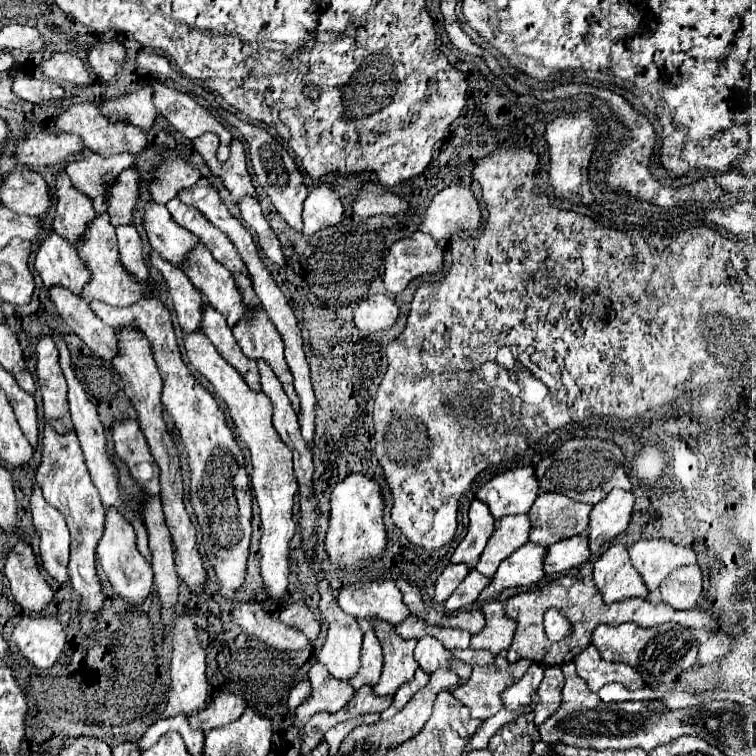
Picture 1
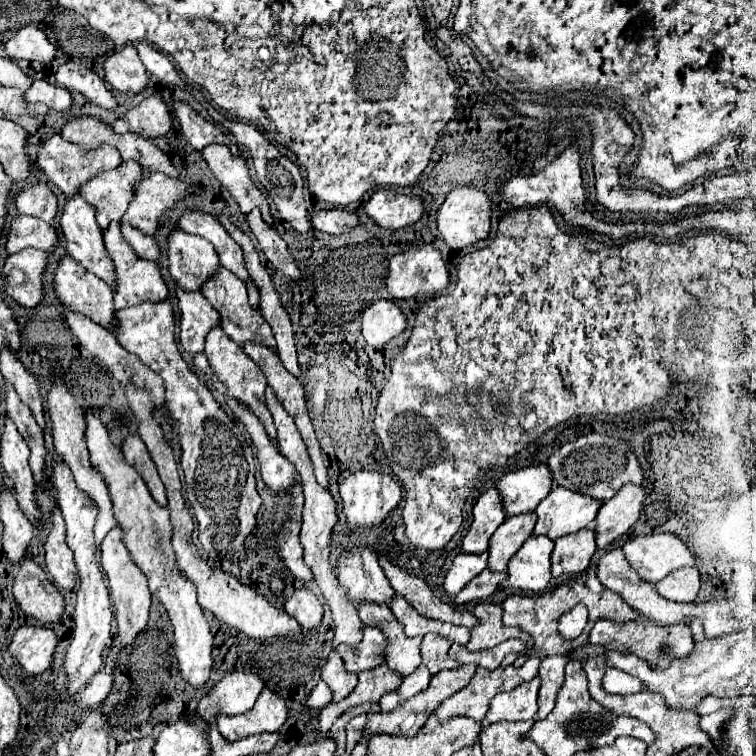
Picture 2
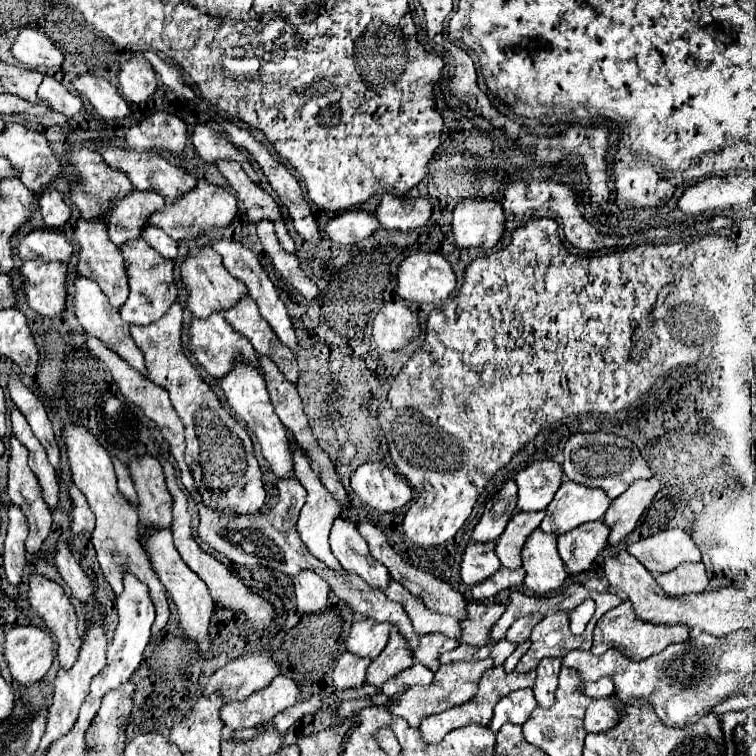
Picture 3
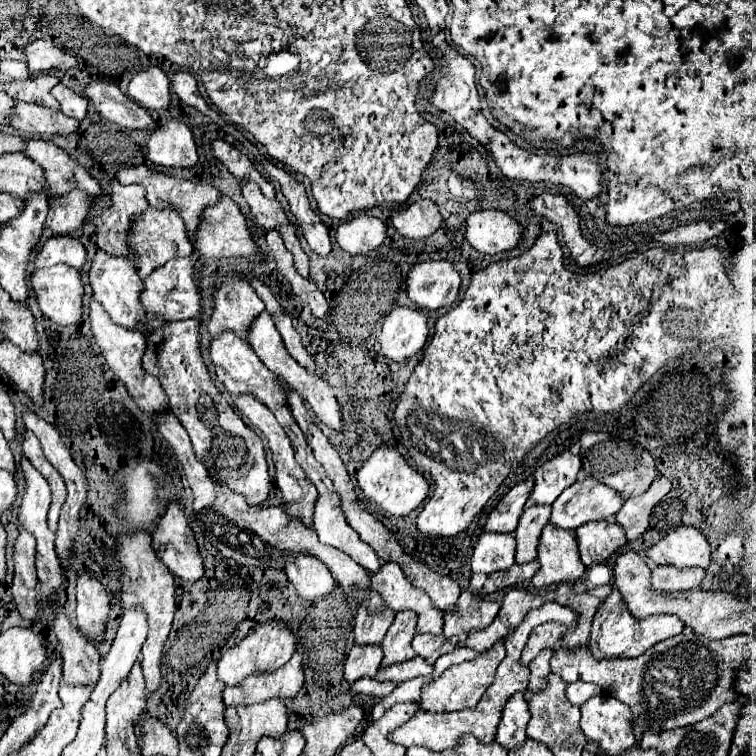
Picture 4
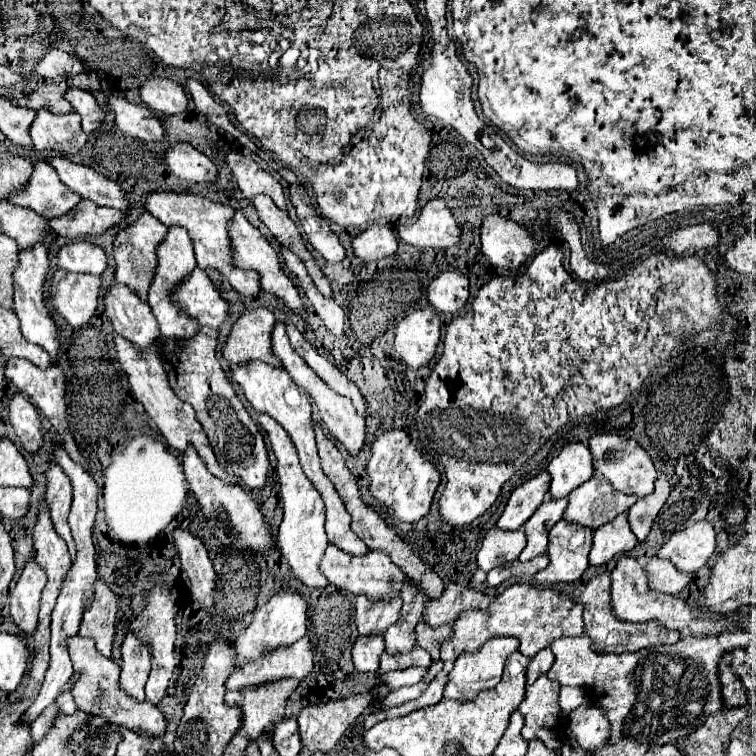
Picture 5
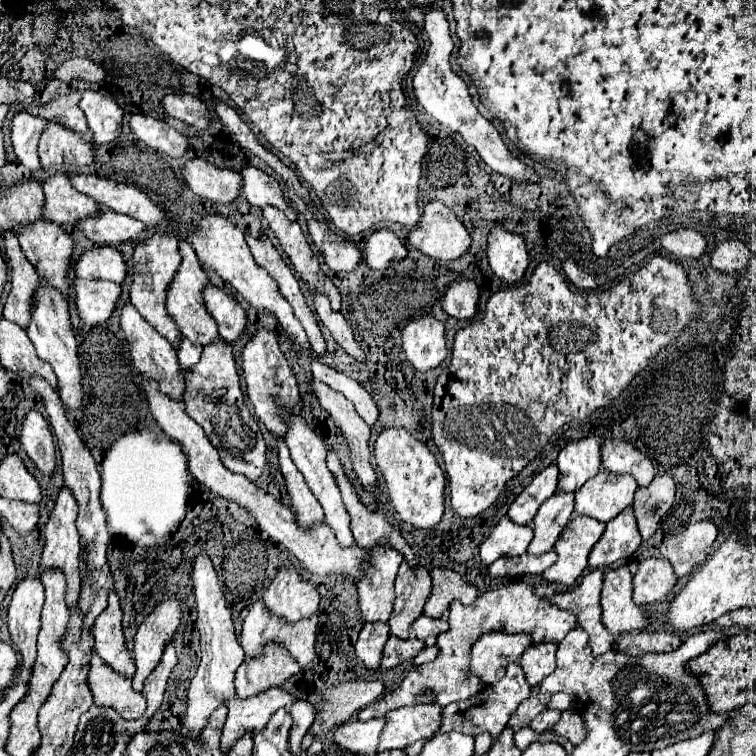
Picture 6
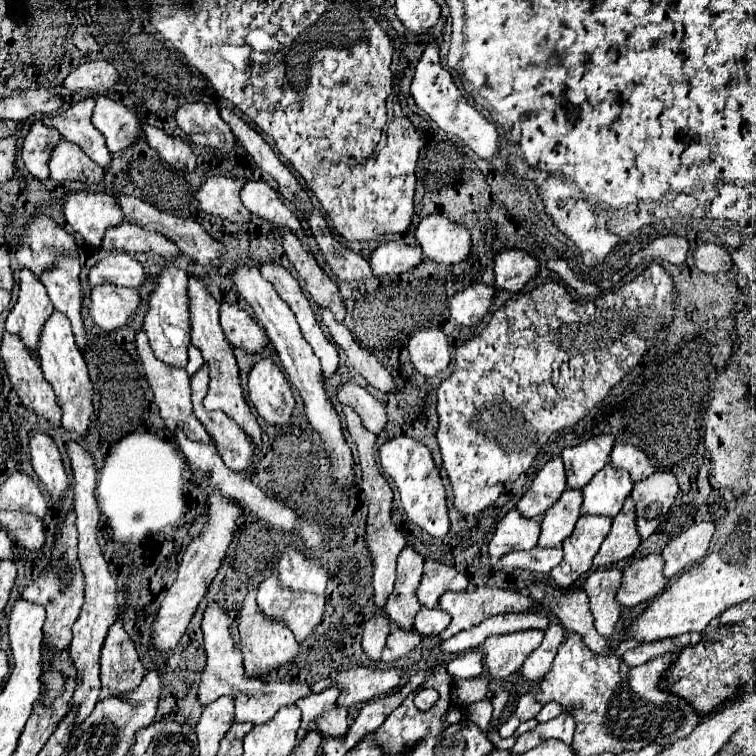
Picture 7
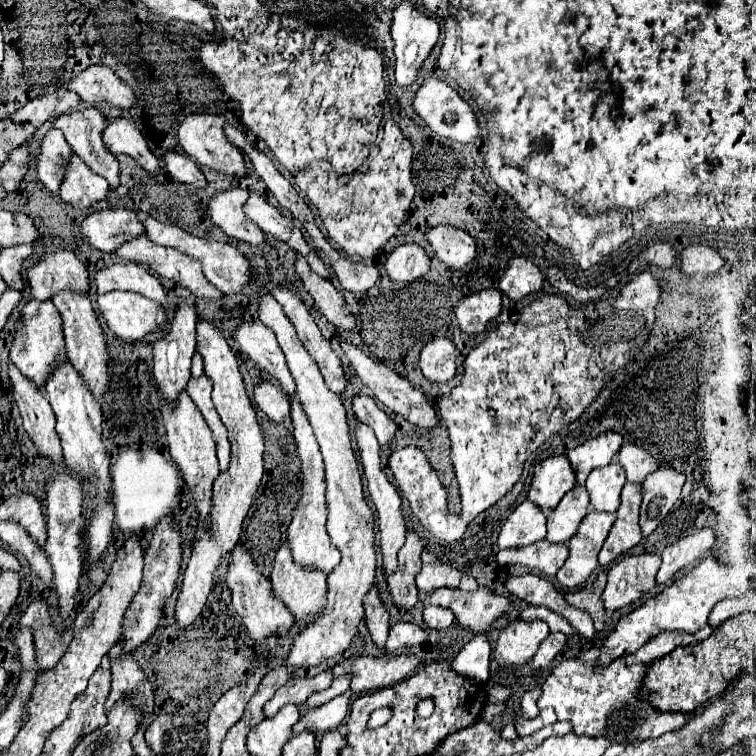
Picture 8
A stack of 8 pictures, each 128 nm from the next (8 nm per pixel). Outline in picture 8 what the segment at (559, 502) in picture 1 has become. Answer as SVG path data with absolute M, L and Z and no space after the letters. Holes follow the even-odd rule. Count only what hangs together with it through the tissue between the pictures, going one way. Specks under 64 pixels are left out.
M618 462L592 470L586 488L590 494L590 506L602 512L616 512L620 506L620 490L626 484L624 468Z

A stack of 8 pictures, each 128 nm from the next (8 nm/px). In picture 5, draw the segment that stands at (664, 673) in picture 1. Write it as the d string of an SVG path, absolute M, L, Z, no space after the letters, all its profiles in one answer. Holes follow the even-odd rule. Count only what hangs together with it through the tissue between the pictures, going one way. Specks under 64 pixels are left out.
M598 574L586 582L586 588L576 598L584 606L584 630L592 638L592 650L598 654L622 654L624 650L636 652L642 648L650 648L656 644L676 644L680 640L680 632L660 628L660 624L622 624L612 616L610 606L610 574Z

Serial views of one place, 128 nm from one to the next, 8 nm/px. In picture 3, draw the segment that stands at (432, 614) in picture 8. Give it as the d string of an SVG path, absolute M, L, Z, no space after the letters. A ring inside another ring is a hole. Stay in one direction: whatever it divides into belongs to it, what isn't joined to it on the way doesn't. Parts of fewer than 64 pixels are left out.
M424 634L424 636L420 636L420 644L414 650L414 658L418 662L422 662L424 666L428 666L432 672L436 672L440 666L440 662L438 662L440 654L454 650L458 644L460 644L458 640L450 640L440 634Z

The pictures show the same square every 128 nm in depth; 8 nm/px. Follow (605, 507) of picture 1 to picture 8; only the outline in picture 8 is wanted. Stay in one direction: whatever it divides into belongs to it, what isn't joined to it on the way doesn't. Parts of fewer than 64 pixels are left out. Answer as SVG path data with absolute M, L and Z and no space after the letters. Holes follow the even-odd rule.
M660 466L654 470L642 484L644 500L640 508L640 528L644 536L650 536L656 526L666 518L670 508L680 496L680 490L686 482L682 472Z

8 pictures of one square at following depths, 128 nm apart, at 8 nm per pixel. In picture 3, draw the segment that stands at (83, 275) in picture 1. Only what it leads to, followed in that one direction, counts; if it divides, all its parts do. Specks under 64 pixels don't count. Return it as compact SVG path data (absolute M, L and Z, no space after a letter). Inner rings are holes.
M82 276L76 278L76 298L74 298L74 310L76 310L76 318L82 324L82 328L86 330L86 334L98 338L106 348L110 348L112 352L116 352L122 360L126 360L134 370L142 372L146 376L146 366L144 366L144 354L142 350L134 344L132 336L130 336L130 326L124 324L124 320L120 318L120 314L108 304L108 298L100 292L100 288L96 288L96 284L92 284L90 280L84 280Z

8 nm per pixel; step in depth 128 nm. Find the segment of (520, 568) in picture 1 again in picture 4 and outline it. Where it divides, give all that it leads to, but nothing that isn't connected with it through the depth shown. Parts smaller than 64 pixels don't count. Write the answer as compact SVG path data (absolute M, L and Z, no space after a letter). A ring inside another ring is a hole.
M548 524L540 536L538 562L542 568L532 578L536 588L576 582L586 572L586 566L580 560L574 530L562 530L552 524Z

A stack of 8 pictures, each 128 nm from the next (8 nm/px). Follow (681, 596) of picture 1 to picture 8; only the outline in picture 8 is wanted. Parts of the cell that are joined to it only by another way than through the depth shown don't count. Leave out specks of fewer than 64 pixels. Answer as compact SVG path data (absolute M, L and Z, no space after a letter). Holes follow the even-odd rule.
M658 554L626 556L612 564L608 568L608 584L602 592L604 610L620 610L650 592L656 586L654 576L660 564Z

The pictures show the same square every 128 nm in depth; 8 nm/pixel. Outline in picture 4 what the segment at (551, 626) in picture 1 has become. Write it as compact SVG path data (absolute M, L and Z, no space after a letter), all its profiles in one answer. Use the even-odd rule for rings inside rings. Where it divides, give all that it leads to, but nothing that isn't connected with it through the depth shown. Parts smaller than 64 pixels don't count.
M552 602L544 604L544 606L538 608L538 610L530 611L528 616L526 616L526 620L524 620L524 624L520 624L520 628L516 628L516 632L514 632L512 636L506 636L506 658L500 662L496 680L494 680L492 686L484 692L482 700L480 700L474 708L464 708L464 710L458 710L458 712L452 712L452 714L418 710L406 724L398 726L398 728L388 736L388 740L394 742L394 744L402 744L402 746L406 746L406 748L410 748L410 746L424 746L424 748L434 750L434 752L444 752L444 750L456 748L456 746L460 744L460 738L462 738L464 734L472 734L472 736L478 738L482 744L494 742L506 700L508 700L512 694L526 690L526 686L528 686L528 668L520 664L520 658L528 636L530 635L530 630L532 630L534 626L552 622L552 620L554 620L554 622L562 622L562 624L572 624L572 626L574 626L576 618L578 618L578 616L576 616L576 612L572 612L572 608L564 608L564 606L552 604Z

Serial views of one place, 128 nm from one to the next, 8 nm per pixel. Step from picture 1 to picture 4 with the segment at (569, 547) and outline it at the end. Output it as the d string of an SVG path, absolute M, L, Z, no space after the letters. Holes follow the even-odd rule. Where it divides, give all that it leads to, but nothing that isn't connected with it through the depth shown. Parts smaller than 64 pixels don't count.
M592 522L584 524L576 530L580 558L590 568L592 564L608 560L618 548L622 548L628 540L624 528L618 522Z

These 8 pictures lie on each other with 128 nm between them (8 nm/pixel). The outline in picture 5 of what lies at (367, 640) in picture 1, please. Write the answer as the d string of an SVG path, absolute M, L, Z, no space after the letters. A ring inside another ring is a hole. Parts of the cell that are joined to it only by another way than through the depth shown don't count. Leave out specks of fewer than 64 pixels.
M364 594L356 598L356 624L358 632L380 632L384 634L392 626L402 608L402 598L392 600L368 600Z

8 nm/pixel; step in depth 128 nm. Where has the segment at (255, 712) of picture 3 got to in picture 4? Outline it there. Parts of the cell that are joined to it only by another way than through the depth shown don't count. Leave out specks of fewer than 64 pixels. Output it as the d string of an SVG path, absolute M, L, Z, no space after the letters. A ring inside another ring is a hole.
M294 652L294 656L278 670L266 674L252 674L244 678L236 686L224 688L224 704L258 704L260 700L280 698L292 700L304 684L302 670L302 654Z

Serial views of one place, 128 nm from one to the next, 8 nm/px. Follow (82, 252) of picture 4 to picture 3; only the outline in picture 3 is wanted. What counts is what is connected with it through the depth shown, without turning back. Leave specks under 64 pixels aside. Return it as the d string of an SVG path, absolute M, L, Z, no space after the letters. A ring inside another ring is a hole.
M34 230L26 234L18 252L22 260L42 260L42 262L66 262L74 252L74 244L58 230Z

